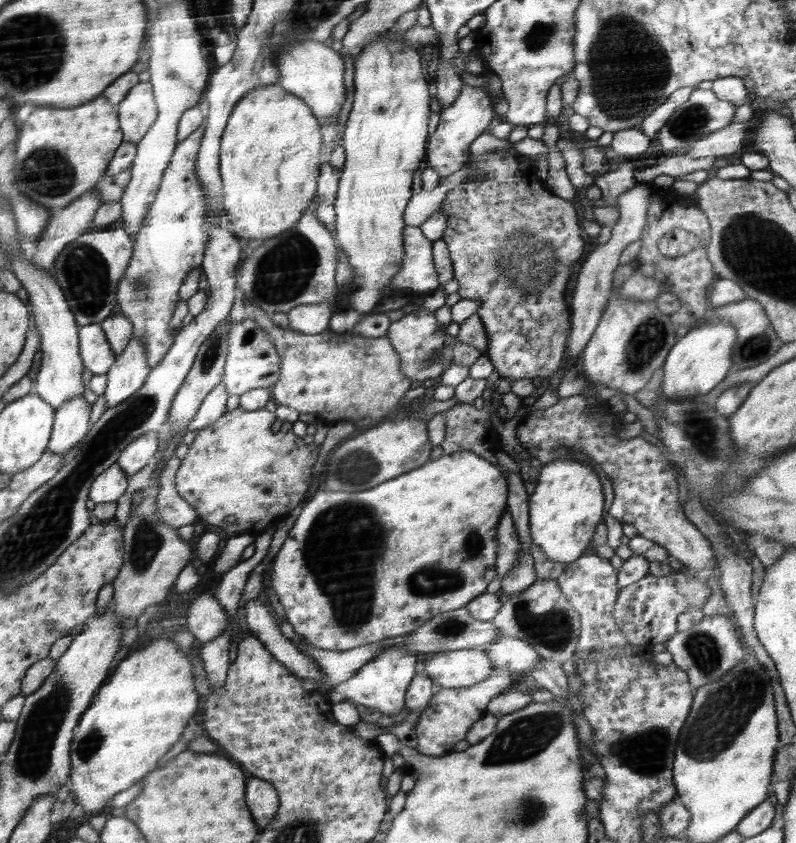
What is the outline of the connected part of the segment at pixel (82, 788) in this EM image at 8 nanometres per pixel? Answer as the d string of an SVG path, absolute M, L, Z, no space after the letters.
M158 639L143 649L135 650L118 666L116 674L101 688L97 700L86 711L78 725L73 744L73 776L71 794L77 799L77 812L96 814L110 806L112 798L132 788L154 770L178 742L183 739L186 727L194 719L200 706L196 674L192 666L192 653L183 652L174 640Z

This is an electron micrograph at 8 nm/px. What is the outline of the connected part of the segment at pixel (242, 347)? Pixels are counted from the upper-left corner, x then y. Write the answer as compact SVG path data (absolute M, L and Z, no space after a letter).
M231 317L227 318L232 324L230 329L230 356L226 365L226 384L229 393L240 396L255 388L268 388L279 379L279 354L272 343L272 339L254 319L244 317L244 320L235 322Z

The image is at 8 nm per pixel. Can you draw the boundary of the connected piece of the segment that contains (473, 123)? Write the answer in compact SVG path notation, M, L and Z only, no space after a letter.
M463 84L460 94L452 105L440 111L436 132L430 136L429 152L426 153L429 170L435 170L442 177L452 174L466 166L470 157L472 142L486 132L494 118L492 97L485 87Z

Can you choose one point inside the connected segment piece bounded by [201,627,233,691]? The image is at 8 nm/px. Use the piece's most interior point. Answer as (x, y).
(216, 654)

